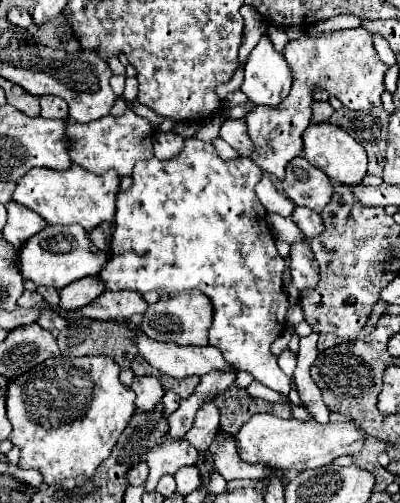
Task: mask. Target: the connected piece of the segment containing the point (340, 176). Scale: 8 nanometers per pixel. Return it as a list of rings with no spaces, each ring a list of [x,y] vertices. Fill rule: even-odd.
[[[332,123],[310,125],[304,131],[304,157],[314,167],[324,171],[330,177],[330,181],[334,181],[334,183],[358,185],[366,175],[366,165],[368,165],[366,151],[362,149],[362,145],[358,145],[358,141],[354,141],[354,137],[350,137],[344,129],[340,129]]]

